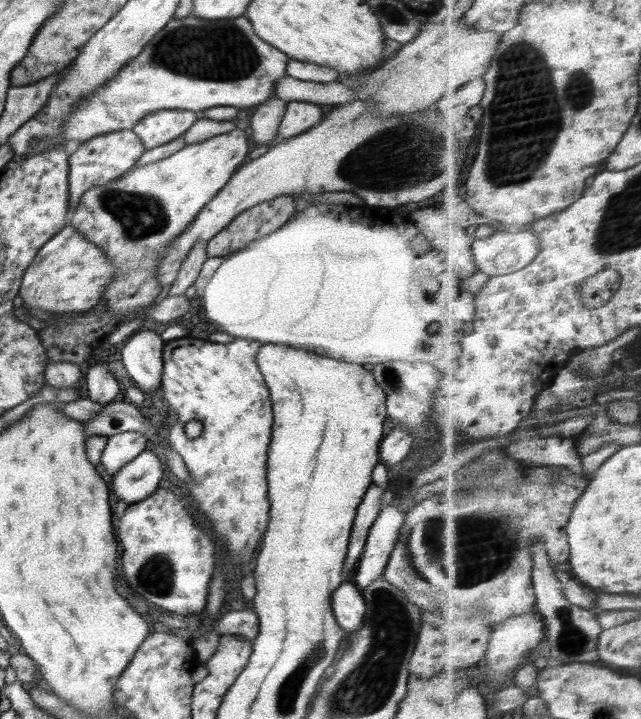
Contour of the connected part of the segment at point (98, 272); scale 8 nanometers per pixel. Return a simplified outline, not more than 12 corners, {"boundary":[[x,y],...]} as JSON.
{"boundary":[[62,227],[26,268],[25,308],[101,306],[110,258]]}

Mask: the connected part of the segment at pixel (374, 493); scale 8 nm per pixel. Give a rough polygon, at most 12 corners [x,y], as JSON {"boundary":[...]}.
{"boundary":[[367,488],[349,536],[342,578],[357,570],[382,491]]}

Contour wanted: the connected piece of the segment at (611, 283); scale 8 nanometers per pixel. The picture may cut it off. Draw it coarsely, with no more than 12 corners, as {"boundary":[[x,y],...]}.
{"boundary":[[606,270],[585,282],[586,306],[600,308],[622,284],[618,270]]}

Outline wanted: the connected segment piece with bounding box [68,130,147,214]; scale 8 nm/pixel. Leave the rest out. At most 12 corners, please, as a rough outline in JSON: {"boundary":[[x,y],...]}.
{"boundary":[[133,130],[99,135],[68,160],[70,214],[82,193],[129,173]]}

